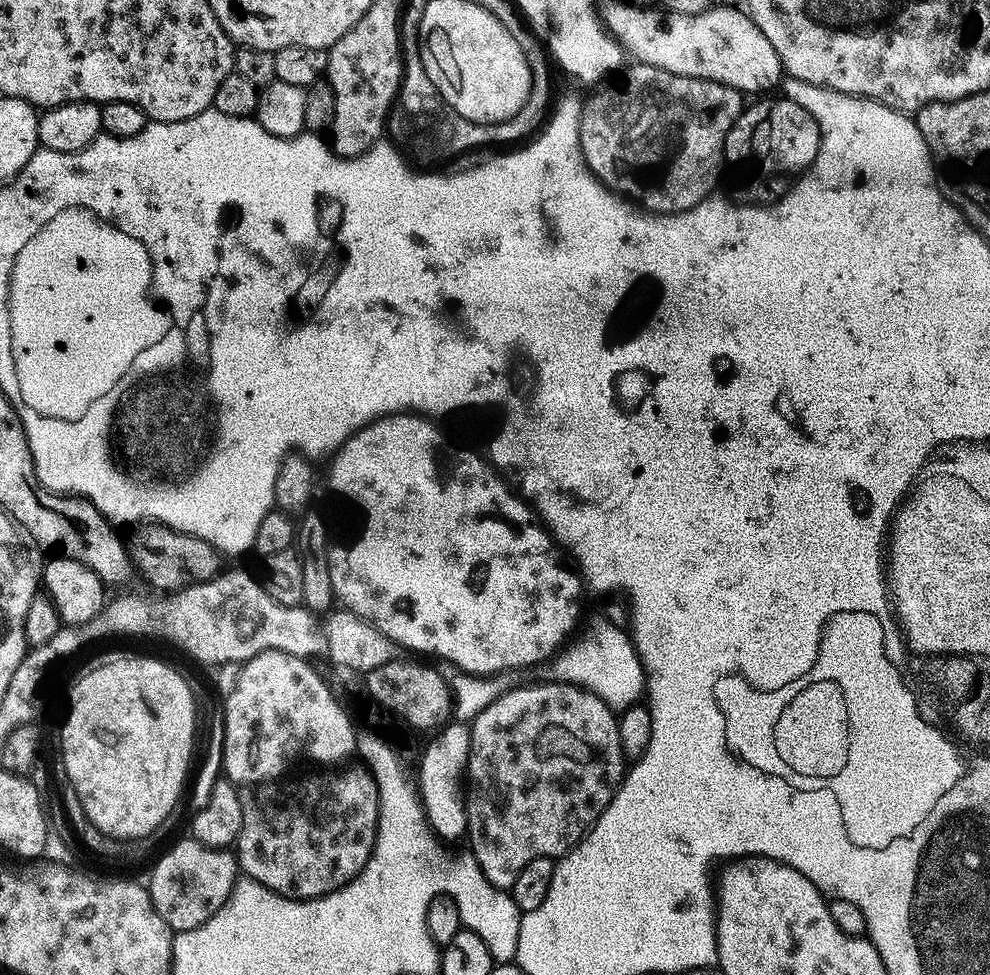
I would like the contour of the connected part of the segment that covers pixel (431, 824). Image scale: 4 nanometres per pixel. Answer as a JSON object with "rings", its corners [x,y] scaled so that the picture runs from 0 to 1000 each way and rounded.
{"rings":[[[453,741],[437,755],[440,756],[429,765],[428,776],[424,779],[422,815],[428,826],[433,850],[448,862],[461,862],[464,857],[466,861],[473,851],[471,812],[467,807],[467,797],[473,787],[477,752],[472,742]]]}

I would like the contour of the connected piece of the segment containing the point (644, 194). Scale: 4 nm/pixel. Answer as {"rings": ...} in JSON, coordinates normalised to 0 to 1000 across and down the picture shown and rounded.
{"rings":[[[640,65],[634,74],[634,79],[627,84],[626,90],[610,90],[602,94],[590,107],[590,112],[584,116],[584,138],[588,158],[592,162],[594,172],[619,197],[643,210],[649,211],[659,219],[689,219],[695,213],[701,212],[705,207],[716,204],[720,200],[719,192],[727,181],[727,171],[732,171],[731,147],[741,129],[741,125],[747,120],[754,110],[754,103],[744,90],[738,90],[732,86],[726,86],[720,82],[710,82],[704,78],[690,78],[663,70],[659,66]]]}

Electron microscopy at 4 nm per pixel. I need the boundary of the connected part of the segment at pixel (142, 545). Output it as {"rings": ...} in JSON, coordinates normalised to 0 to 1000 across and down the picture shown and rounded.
{"rings":[[[151,536],[148,541],[131,554],[131,569],[136,584],[145,589],[158,603],[166,605],[181,605],[190,603],[194,599],[203,599],[215,595],[224,586],[224,567],[212,556],[187,546],[177,546],[174,542],[167,542],[165,537]]]}

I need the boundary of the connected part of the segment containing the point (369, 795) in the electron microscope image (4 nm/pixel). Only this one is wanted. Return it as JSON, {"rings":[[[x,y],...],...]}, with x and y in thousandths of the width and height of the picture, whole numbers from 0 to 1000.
{"rings":[[[364,786],[354,789],[353,792],[345,793],[344,796],[343,793],[336,795],[333,808],[324,811],[322,814],[312,806],[308,807],[303,813],[306,821],[299,821],[299,829],[297,830],[267,830],[264,827],[248,826],[244,831],[244,851],[242,852],[242,858],[237,864],[236,874],[240,879],[241,889],[244,891],[247,899],[260,903],[265,909],[277,913],[282,919],[293,919],[296,923],[317,923],[321,919],[328,919],[330,915],[341,913],[347,907],[353,907],[370,888],[370,884],[374,880],[376,869],[380,863],[384,819],[381,816],[380,803],[376,798],[375,792]]]}

